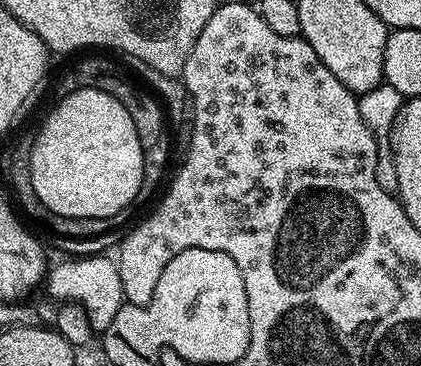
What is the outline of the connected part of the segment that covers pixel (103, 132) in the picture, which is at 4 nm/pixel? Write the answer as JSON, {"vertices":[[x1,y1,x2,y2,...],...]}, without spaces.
{"vertices":[[92,86,74,87,74,92,69,92,53,109,49,112,49,117,41,124,41,129,37,132,37,137,33,140,33,148,28,149,30,158,31,184,34,186,34,192,38,196,39,202,43,207,59,216,66,216,68,219,73,218,99,218,105,219,108,216,125,212,128,204,143,192,141,183,143,182,143,162,145,161,145,147,139,142,139,134,135,130,135,122,131,122,131,114,127,114,127,106,119,102,111,94]]}

